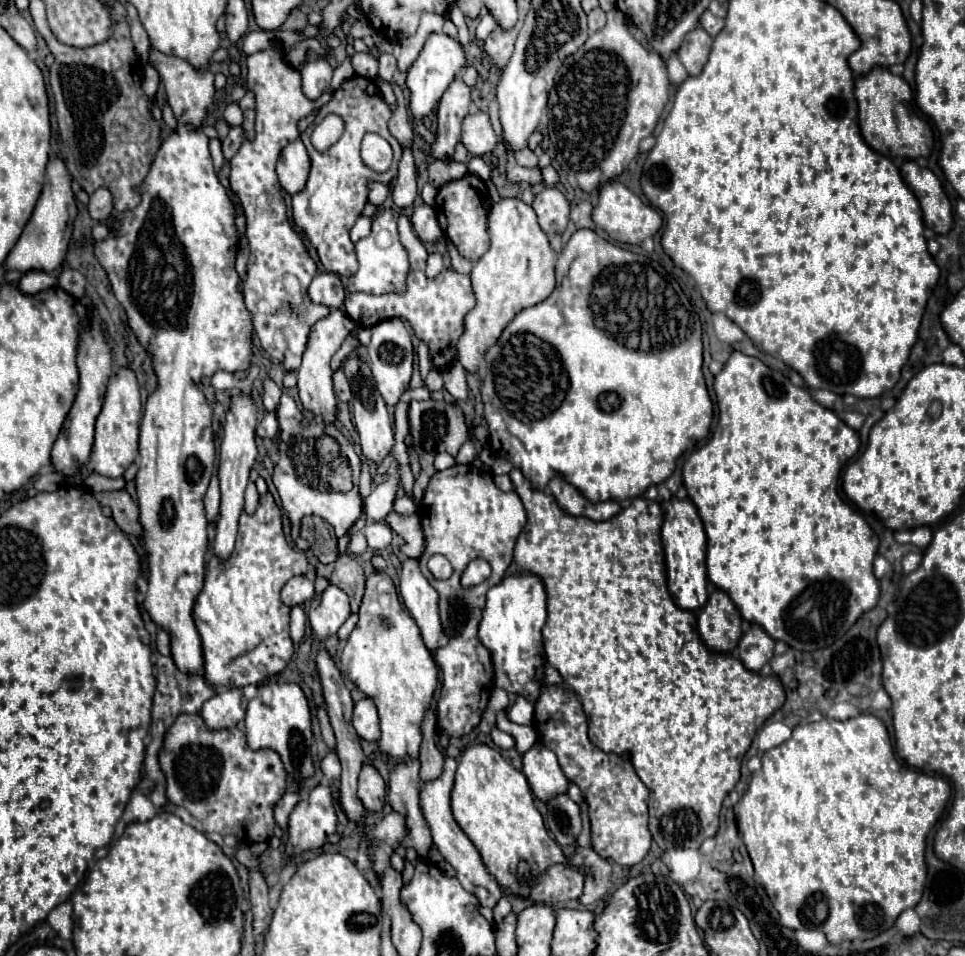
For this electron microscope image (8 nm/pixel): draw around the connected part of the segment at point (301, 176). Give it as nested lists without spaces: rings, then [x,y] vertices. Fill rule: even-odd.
[[[301,139],[291,141],[283,151],[281,157],[277,161],[277,175],[279,175],[279,183],[281,187],[289,193],[295,195],[299,193],[305,183],[307,183],[307,175],[309,175],[309,155],[305,151],[305,145],[301,143]]]

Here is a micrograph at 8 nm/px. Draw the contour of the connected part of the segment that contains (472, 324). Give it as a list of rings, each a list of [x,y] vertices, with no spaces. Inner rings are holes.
[[[503,197],[489,213],[491,249],[473,265],[471,285],[475,291],[475,307],[465,315],[463,335],[457,341],[457,357],[467,371],[477,371],[485,351],[499,339],[507,323],[525,307],[537,305],[555,289],[555,259],[547,235],[537,223],[531,205],[521,199]]]

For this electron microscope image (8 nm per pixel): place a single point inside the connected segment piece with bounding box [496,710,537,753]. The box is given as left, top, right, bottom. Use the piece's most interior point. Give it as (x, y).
(525, 736)

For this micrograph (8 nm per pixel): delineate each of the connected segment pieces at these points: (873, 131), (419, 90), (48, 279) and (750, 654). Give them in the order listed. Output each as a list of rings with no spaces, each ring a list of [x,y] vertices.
[[[875,67],[855,79],[855,99],[859,103],[859,125],[869,147],[891,159],[927,157],[933,149],[929,123],[915,111],[911,87],[887,67]]]
[[[433,33],[427,41],[425,47],[421,49],[419,57],[415,59],[415,63],[407,69],[407,89],[409,89],[409,111],[415,119],[423,119],[425,115],[429,115],[433,111],[433,107],[437,105],[437,101],[441,99],[441,95],[445,93],[445,89],[449,87],[449,83],[457,77],[457,73],[465,67],[465,55],[463,55],[463,47],[457,39],[445,35],[445,33]]]
[[[29,271],[19,281],[19,289],[25,295],[35,295],[35,293],[49,289],[49,287],[55,287],[55,285],[57,285],[57,279],[49,273],[43,273],[43,271]]]
[[[751,625],[751,629],[739,639],[739,659],[749,671],[759,671],[765,663],[773,659],[773,647],[775,641],[757,625]]]

